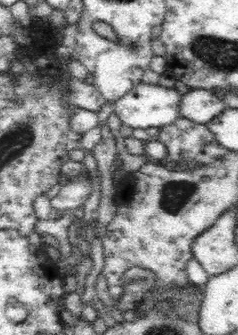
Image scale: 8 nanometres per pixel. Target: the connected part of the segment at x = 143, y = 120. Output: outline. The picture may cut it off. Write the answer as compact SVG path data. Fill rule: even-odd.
M142 82L112 103L113 114L132 129L161 128L179 118L178 104L182 96L174 88Z

